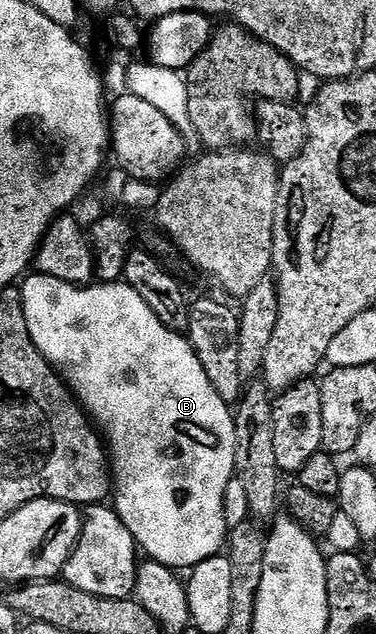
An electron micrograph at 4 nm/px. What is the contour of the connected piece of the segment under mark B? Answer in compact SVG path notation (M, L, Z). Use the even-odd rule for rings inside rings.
M30 272L21 279L20 293L24 320L28 324L28 332L32 344L47 362L54 367L79 406L86 411L91 423L100 431L104 445L108 451L108 465L112 471L112 506L117 510L120 520L133 536L137 549L147 559L159 562L171 568L199 566L204 560L219 557L220 551L227 545L228 527L224 516L224 492L228 484L235 481L234 461L236 460L236 428L231 407L219 396L216 388L208 380L196 352L189 341L179 331L169 330L166 325L140 300L137 292L126 285L125 281L103 282L89 286L73 286L64 280L56 280L52 276L44 276Z

